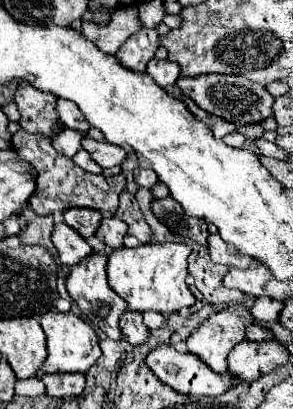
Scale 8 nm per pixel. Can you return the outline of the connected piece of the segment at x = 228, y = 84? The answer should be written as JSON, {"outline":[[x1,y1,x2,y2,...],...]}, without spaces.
{"outline":[[203,75,193,79,179,79,175,85,181,89,185,97,193,99,201,109,235,125,261,123,267,117,273,117,273,95,263,85,249,81,241,75]]}

